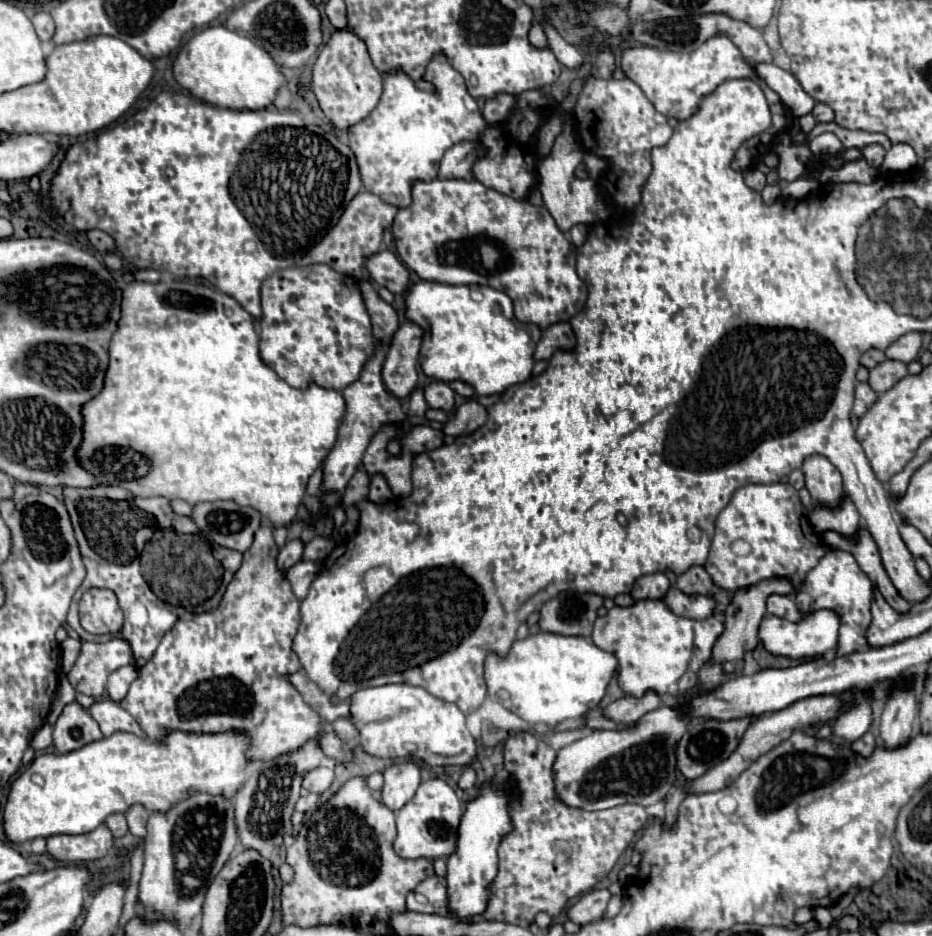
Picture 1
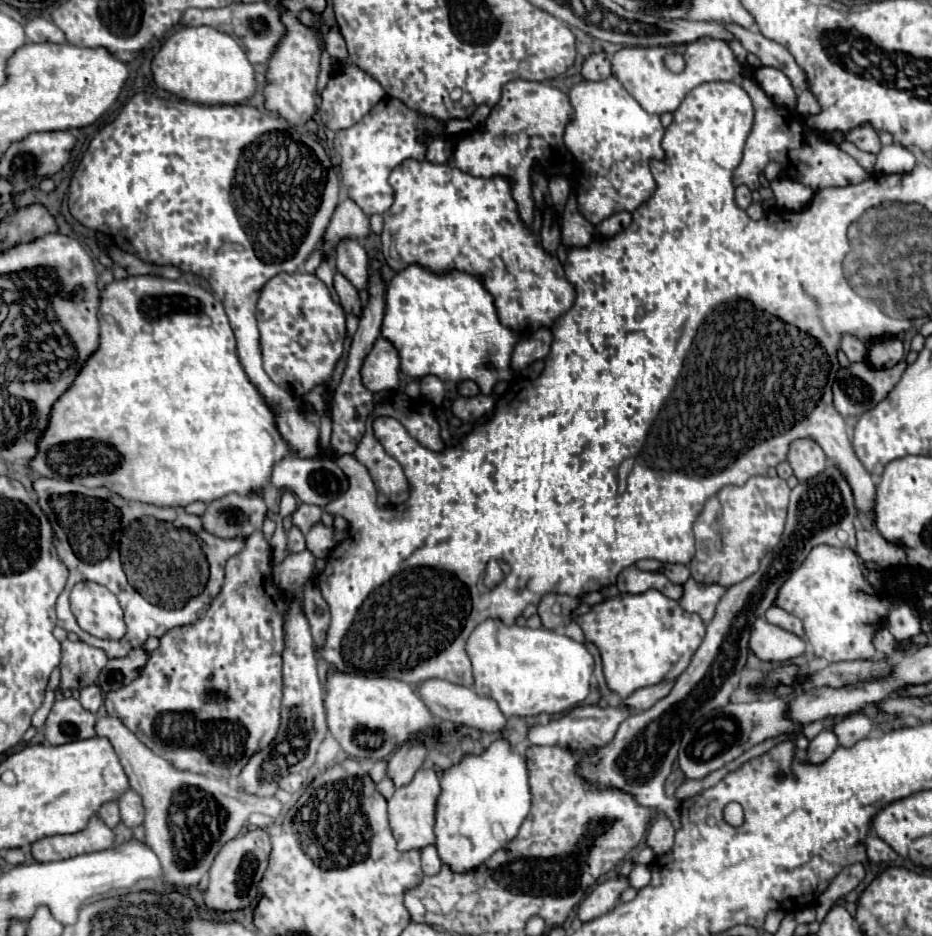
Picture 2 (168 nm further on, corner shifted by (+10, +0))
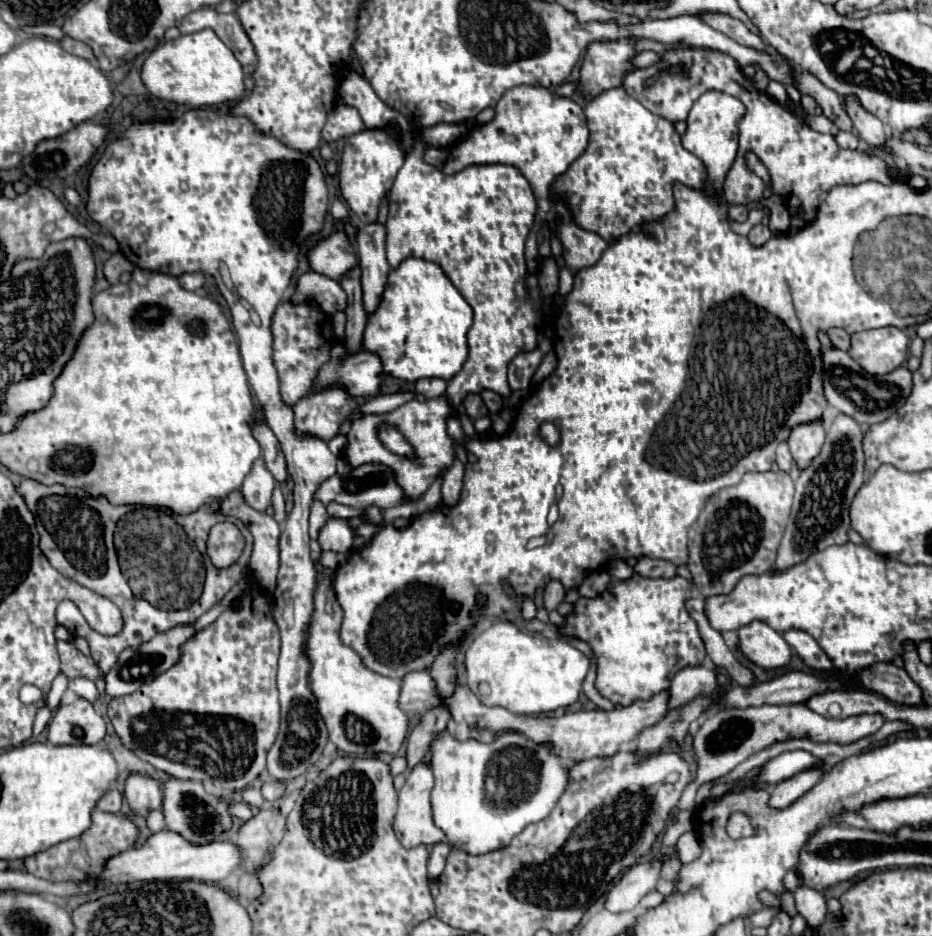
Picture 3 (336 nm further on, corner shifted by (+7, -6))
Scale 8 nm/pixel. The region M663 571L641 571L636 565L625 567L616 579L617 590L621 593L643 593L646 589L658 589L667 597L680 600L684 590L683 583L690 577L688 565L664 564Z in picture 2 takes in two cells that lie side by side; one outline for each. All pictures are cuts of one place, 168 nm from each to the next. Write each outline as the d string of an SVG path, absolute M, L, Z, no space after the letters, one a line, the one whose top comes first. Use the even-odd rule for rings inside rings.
M666 563L663 567L663 575L676 584L683 584L690 577L688 565Z
M636 565L625 567L616 579L617 590L621 593L643 593L646 589L658 589L667 597L680 600L684 590L683 584L672 582L661 572L641 571Z

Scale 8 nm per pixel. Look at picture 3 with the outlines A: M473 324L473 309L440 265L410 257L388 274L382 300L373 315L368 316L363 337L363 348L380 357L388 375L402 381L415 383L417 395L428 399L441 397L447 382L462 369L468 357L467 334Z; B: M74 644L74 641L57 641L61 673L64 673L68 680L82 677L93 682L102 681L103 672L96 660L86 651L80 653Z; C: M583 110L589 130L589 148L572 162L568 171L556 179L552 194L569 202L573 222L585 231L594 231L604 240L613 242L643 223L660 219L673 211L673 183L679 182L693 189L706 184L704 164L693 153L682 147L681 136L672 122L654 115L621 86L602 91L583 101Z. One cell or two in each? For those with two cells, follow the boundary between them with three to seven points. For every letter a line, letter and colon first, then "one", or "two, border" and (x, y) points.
A: two, border (447, 381), (444, 378), (425, 377), (414, 382)
B: one
C: one

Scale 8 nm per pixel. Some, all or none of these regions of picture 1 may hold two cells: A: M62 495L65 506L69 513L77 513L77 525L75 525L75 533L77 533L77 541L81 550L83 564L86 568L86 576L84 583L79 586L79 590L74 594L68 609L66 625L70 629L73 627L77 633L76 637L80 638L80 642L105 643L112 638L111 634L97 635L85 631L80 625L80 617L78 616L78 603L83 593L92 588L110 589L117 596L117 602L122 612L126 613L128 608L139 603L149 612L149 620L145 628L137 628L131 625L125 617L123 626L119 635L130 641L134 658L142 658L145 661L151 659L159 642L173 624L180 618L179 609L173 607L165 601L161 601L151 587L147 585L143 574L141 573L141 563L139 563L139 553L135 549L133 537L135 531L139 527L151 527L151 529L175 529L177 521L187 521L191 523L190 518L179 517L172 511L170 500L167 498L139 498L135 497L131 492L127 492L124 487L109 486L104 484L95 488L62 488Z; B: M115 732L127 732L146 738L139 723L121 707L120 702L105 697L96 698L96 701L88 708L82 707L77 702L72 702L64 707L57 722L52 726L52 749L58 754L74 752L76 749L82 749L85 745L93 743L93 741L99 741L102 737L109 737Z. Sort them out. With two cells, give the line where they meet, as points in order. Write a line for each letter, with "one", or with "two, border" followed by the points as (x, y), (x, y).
A: one
B: two, border (86, 708), (85, 710), (96, 722), (104, 736)

